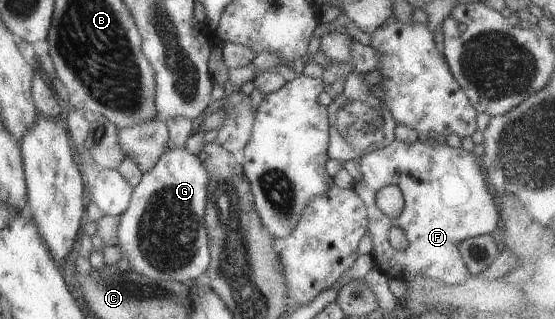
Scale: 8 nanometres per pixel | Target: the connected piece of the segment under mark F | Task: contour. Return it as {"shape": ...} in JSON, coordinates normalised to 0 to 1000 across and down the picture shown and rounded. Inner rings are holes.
{"shape":[[[750,436],[746,448],[710,439],[703,455],[685,467],[670,467],[647,498],[650,561],[640,567],[636,596],[656,630],[663,652],[663,737],[670,749],[674,824],[681,843],[703,875],[721,875],[735,884],[750,862],[786,875],[800,893],[829,893],[849,865],[847,846],[829,787],[829,762],[872,730],[883,734],[897,699],[897,661],[890,636],[890,608],[876,571],[872,527],[865,495],[850,473],[832,461],[813,461],[800,439],[780,436],[760,445]],[[701,580],[721,589],[730,624],[728,655],[721,680],[699,680],[677,643],[677,605]],[[706,712],[721,712],[728,724],[735,774],[717,787],[699,755]]]}

